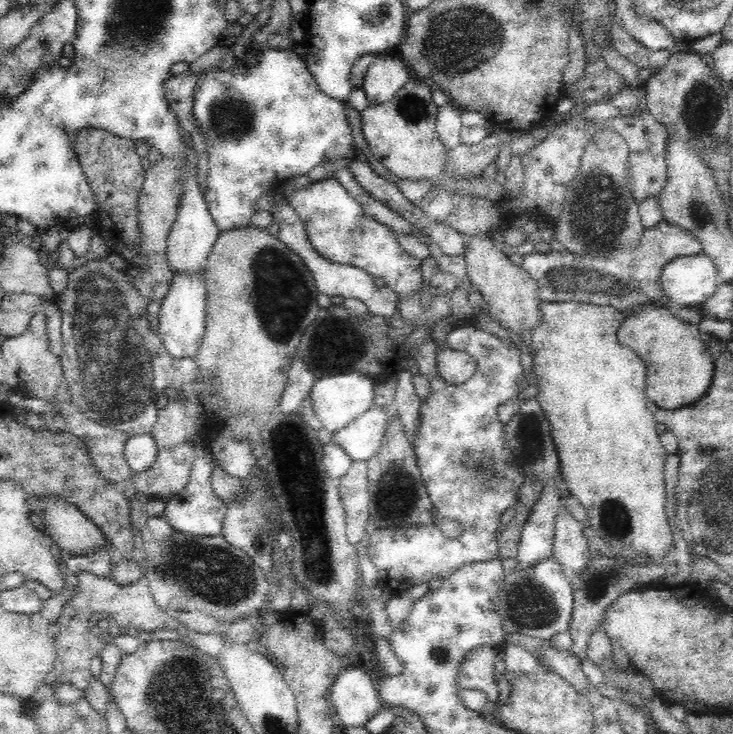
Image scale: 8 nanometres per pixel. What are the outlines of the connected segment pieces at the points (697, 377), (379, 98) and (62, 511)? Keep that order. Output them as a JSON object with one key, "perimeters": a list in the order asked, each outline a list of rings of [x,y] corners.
{"perimeters":[[[[661,303],[640,306],[640,310],[633,313],[634,316],[630,315],[622,322],[617,339],[644,360],[648,368],[647,400],[652,400],[658,408],[676,410],[696,402],[708,392],[715,365],[710,349],[706,348],[700,337],[698,325],[680,320],[678,316],[670,314],[670,310],[670,307],[662,306]]],[[[382,54],[368,66],[362,88],[370,105],[376,105],[387,102],[409,80],[407,66],[400,59]]],[[[52,494],[44,506],[44,532],[64,555],[88,555],[106,545],[105,534],[76,505]]]]}

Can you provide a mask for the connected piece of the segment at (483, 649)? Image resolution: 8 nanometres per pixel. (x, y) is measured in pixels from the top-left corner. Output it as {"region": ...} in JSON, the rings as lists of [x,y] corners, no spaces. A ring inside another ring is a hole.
{"region":[[[479,646],[460,662],[456,684],[460,689],[482,690],[490,702],[498,704],[499,689],[494,679],[498,654],[493,646]]]}

